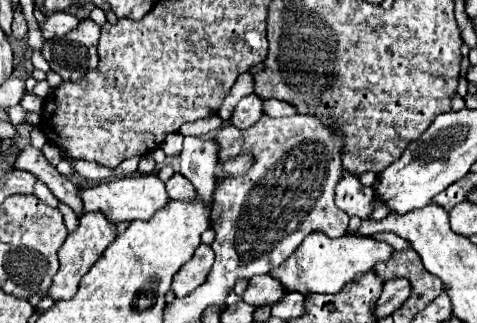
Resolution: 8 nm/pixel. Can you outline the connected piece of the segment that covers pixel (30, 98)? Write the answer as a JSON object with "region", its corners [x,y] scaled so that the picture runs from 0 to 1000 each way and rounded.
{"region":[[[55,285],[55,297],[46,303],[42,328],[46,328],[55,347],[75,347],[75,353],[84,353],[84,334],[92,328],[92,310],[96,310],[96,303],[84,303],[84,297],[67,291],[67,285]]]}

